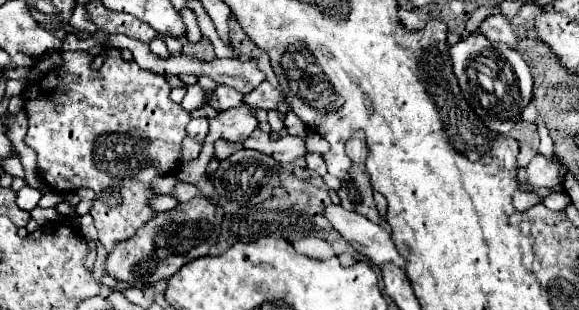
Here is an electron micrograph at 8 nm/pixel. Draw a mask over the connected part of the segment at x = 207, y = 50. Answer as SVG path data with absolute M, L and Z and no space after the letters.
M180 37L180 41L184 43L184 55L192 55L192 57L198 57L198 59L204 59L204 61L212 61L214 59L214 49L212 49L212 43L208 39L202 39L200 43L188 43L186 37Z

